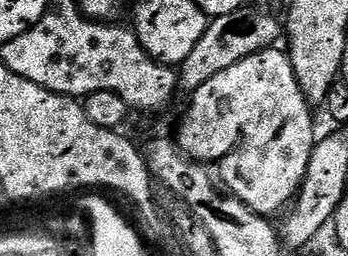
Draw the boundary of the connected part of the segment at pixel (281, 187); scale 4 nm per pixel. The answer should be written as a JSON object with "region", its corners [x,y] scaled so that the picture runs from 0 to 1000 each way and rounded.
{"region":[[[810,188],[736,203],[713,219],[713,234],[690,234],[690,250],[667,250],[667,266],[632,281],[632,297],[609,297],[598,328],[575,328],[575,344],[555,355],[552,383],[557,402],[537,422],[506,527],[523,594],[583,641],[638,633],[635,723],[724,813],[724,828],[756,844],[807,840],[816,813],[853,773],[908,566],[902,461],[891,449],[897,418],[851,313],[830,207]]]}

